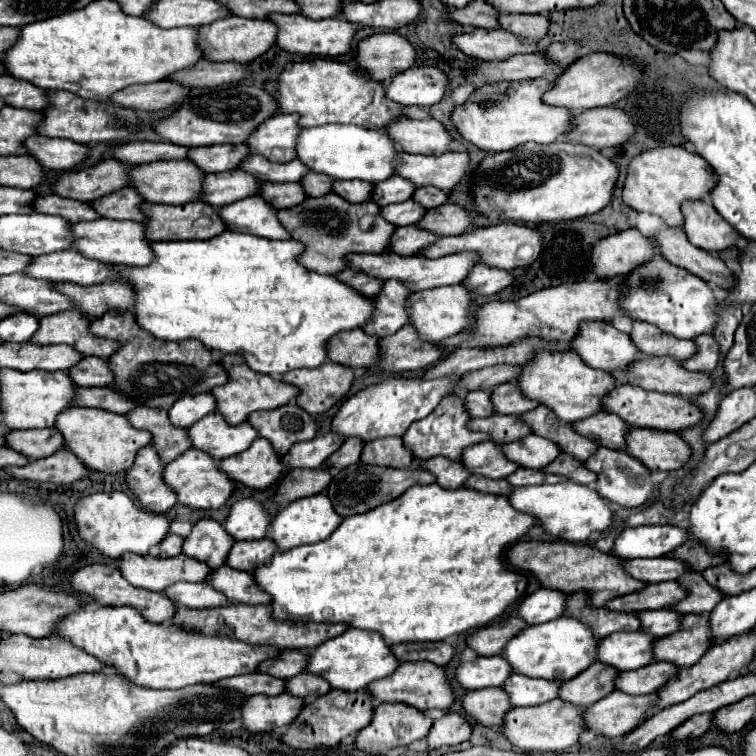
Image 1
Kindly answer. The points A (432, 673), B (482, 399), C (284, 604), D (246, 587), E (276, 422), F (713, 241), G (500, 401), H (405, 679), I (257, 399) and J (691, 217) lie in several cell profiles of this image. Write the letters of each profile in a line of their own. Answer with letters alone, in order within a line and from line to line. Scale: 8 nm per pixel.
A H
B
C
D
E
F J
G
I

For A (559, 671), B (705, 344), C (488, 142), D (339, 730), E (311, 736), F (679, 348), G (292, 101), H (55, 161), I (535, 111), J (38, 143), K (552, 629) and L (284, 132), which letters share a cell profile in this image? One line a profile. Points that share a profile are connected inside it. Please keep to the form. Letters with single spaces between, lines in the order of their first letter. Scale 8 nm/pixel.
A K
B
C I
D E
F
G
H J
L

